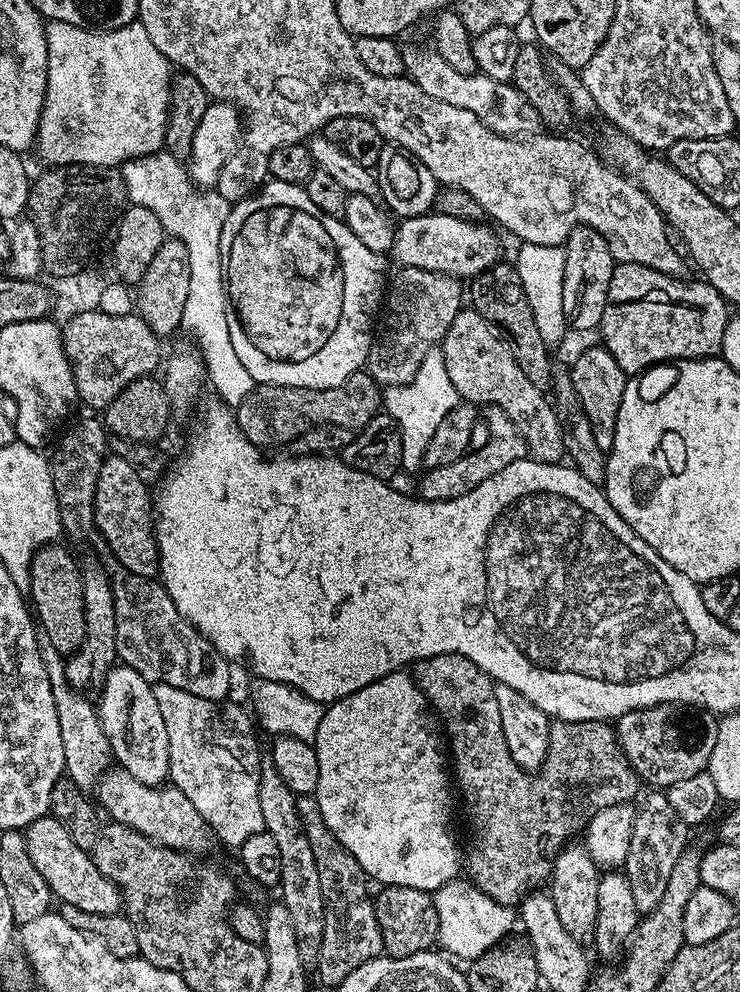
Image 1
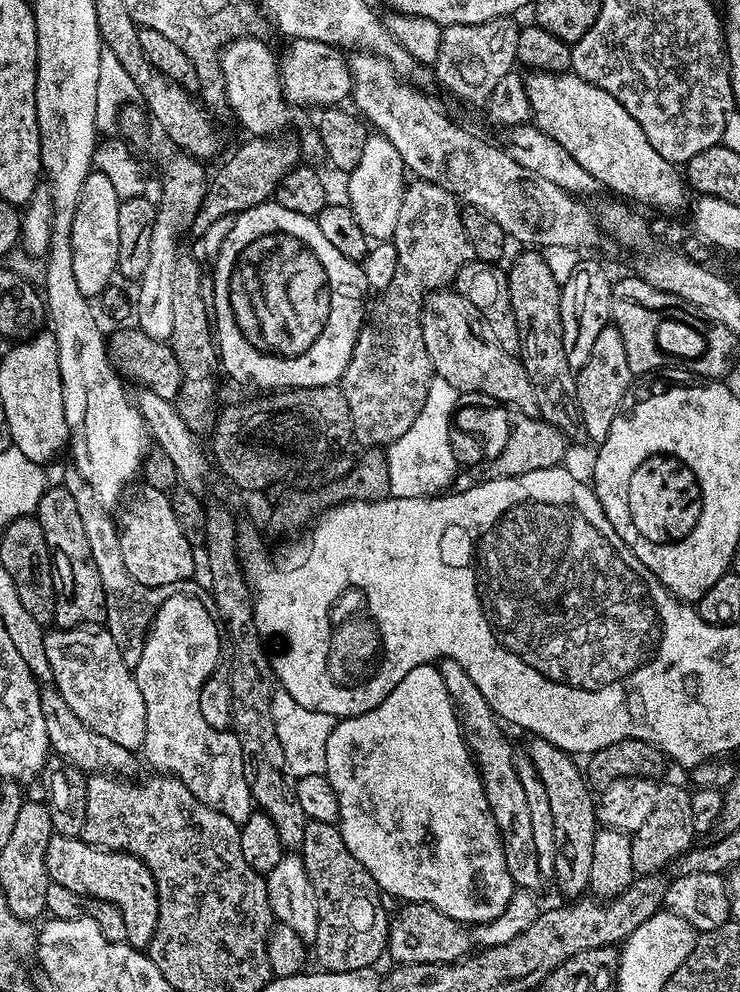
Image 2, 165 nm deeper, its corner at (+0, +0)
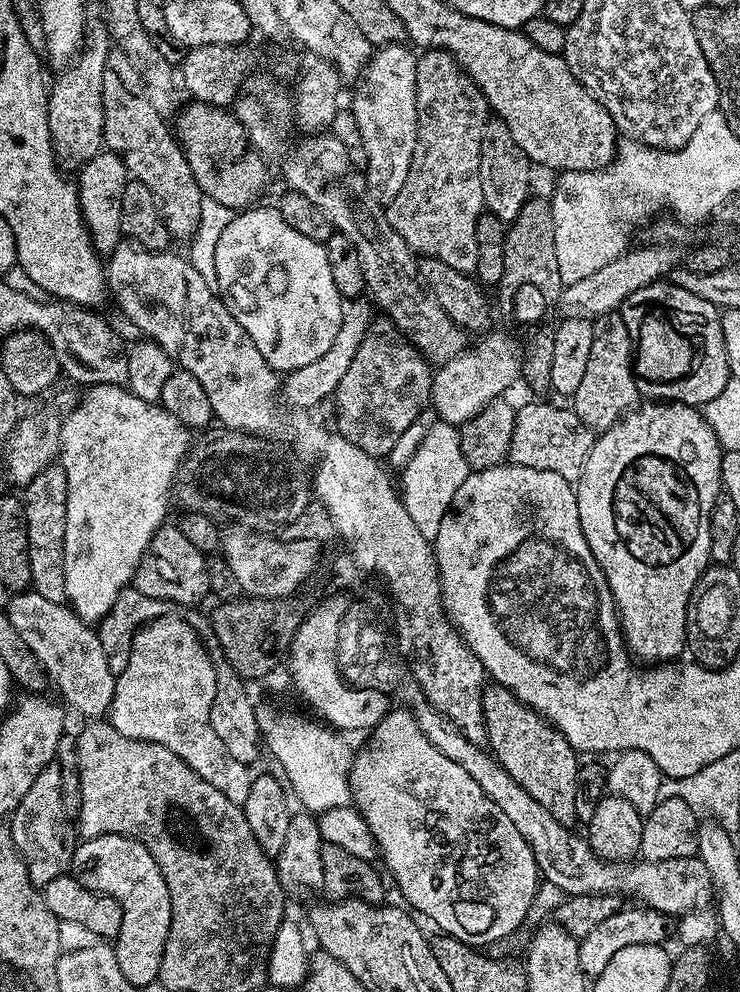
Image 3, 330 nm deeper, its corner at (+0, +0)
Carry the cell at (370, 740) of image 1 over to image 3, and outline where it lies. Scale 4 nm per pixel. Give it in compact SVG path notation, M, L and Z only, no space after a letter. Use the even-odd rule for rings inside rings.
M393 707L385 714L382 722L378 722L378 726L367 733L368 741L353 755L352 769L349 770L348 776L349 786L352 788L351 803L362 814L362 818L366 818L366 826L370 826L370 834L374 834L379 855L382 860L384 856L385 866L392 871L401 894L408 899L409 909L417 908L422 915L429 916L440 927L439 931L443 935L453 936L473 946L484 946L480 944L492 944L495 940L504 940L527 918L528 911L536 900L536 883L541 883L542 877L540 869L536 866L534 854L526 838L518 834L518 826L514 826L514 822L510 822L510 818L502 814L500 807L488 797L482 786L478 786L478 782L474 782L474 778L458 762L442 754L442 750L438 750L438 746L434 746L434 742L426 738L426 734L418 726L416 717L407 707L399 707Z

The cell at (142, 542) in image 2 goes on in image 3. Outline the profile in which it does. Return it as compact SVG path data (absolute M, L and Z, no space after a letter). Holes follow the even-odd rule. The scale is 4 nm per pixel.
M161 526L148 543L148 550L136 567L134 587L146 598L167 600L169 605L196 604L208 591L208 562L177 526Z

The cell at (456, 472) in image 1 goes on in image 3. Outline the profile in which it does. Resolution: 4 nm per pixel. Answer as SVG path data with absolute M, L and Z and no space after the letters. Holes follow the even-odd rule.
M524 404L516 408L514 434L510 438L507 459L518 466L530 466L534 470L550 470L550 474L558 474L570 482L579 480L586 466L586 458L590 458L590 450L594 446L597 433L592 431L571 407L559 408L556 404Z

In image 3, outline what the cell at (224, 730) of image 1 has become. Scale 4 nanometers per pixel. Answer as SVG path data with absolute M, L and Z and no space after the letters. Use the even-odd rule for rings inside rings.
M165 614L149 620L132 636L132 653L126 670L119 673L114 686L112 707L107 719L126 738L149 740L174 750L198 778L222 790L230 802L243 805L250 794L253 773L249 765L238 762L214 734L210 710L216 689L216 664L208 657L200 636L184 620Z

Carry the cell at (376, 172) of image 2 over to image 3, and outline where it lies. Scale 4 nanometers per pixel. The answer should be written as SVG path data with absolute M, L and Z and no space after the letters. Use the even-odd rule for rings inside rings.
M403 43L385 44L377 47L362 73L364 85L360 93L353 98L350 111L358 122L358 130L362 130L362 142L366 146L368 163L366 179L373 193L385 192L385 197L391 198L406 182L406 174L410 170L410 162L414 158L416 145L416 127L418 127L418 110L416 109L416 58L417 53L411 47L403 48Z

